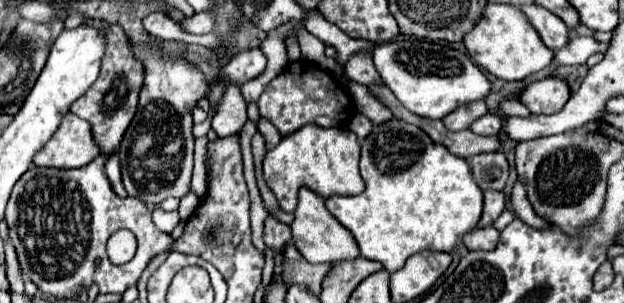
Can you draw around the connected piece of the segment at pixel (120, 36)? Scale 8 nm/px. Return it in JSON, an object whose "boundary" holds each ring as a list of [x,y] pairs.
{"boundary":[[[110,25],[106,29],[106,37],[108,37],[108,47],[106,47],[106,55],[102,59],[100,77],[80,99],[76,99],[72,103],[70,111],[76,113],[78,117],[90,121],[96,143],[100,143],[104,155],[110,155],[112,151],[118,149],[128,123],[132,121],[132,117],[136,113],[138,93],[144,83],[144,67],[134,57],[132,43],[128,41],[128,35],[124,33],[124,29],[120,25]]]}

